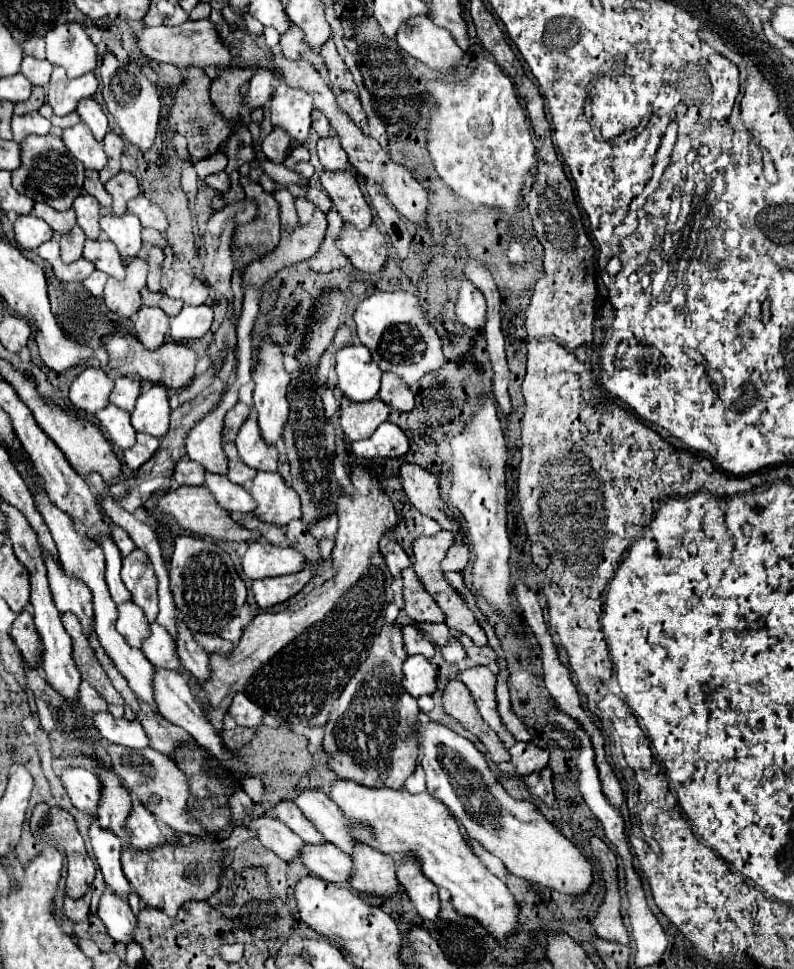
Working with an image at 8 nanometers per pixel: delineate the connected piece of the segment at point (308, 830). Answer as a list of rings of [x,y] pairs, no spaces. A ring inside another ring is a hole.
[[[284,800],[284,802],[276,804],[274,810],[278,812],[278,820],[282,820],[290,830],[294,830],[304,842],[326,844],[326,838],[314,828],[314,824],[302,814],[302,810],[294,802]]]

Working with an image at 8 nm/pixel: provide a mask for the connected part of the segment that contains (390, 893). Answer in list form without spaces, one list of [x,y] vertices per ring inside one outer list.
[[[356,846],[352,862],[356,866],[354,876],[350,878],[350,886],[354,890],[376,898],[394,898],[402,890],[394,870],[396,864],[390,854],[378,852],[370,846]]]

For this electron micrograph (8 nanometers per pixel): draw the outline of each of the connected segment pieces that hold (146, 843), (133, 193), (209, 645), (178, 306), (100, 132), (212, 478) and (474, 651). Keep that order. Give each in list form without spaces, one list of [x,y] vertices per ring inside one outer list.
[[[140,802],[132,804],[132,810],[130,810],[130,816],[126,818],[124,830],[128,834],[130,844],[136,850],[152,850],[164,842],[164,834],[160,832],[154,816]]]
[[[118,172],[108,184],[106,184],[106,190],[108,194],[112,196],[114,204],[114,214],[116,216],[122,216],[126,212],[126,202],[136,198],[140,194],[140,188],[138,188],[138,180],[128,174],[128,172]]]
[[[196,634],[194,636],[198,640],[198,644],[202,648],[206,648],[208,654],[212,652],[220,652],[220,654],[228,654],[232,650],[232,642],[224,640],[222,636],[216,636],[216,634]]]
[[[164,294],[164,296],[160,298],[158,306],[160,306],[168,316],[176,316],[176,314],[180,314],[180,310],[182,310],[184,302],[182,302],[182,300],[174,300],[174,298],[170,298],[170,296],[166,296],[166,294]]]
[[[84,98],[78,102],[78,108],[76,112],[80,114],[80,118],[90,126],[94,138],[98,142],[104,140],[106,132],[108,132],[108,118],[104,114],[104,110],[100,108],[100,104],[94,100],[94,98]]]
[[[206,472],[206,486],[214,492],[218,504],[222,504],[222,508],[226,508],[230,512],[234,512],[234,510],[252,512],[256,508],[256,502],[250,496],[250,492],[244,486],[230,482],[226,476]]]
[[[458,634],[458,640],[462,642],[468,658],[470,658],[474,664],[478,664],[478,666],[488,666],[492,660],[496,662],[498,656],[496,656],[496,652],[494,652],[490,646],[478,648],[478,646],[476,646],[468,636],[464,636],[464,634]]]

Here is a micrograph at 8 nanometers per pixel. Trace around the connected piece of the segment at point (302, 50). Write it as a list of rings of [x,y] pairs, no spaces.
[[[290,26],[290,28],[288,28],[288,32],[286,32],[286,34],[282,34],[282,38],[280,38],[280,46],[282,46],[284,56],[286,56],[286,58],[290,58],[290,60],[306,58],[306,60],[314,62],[314,64],[316,64],[316,68],[324,66],[324,62],[322,62],[320,54],[304,42],[304,32],[302,32],[302,28],[298,28],[298,26]]]

